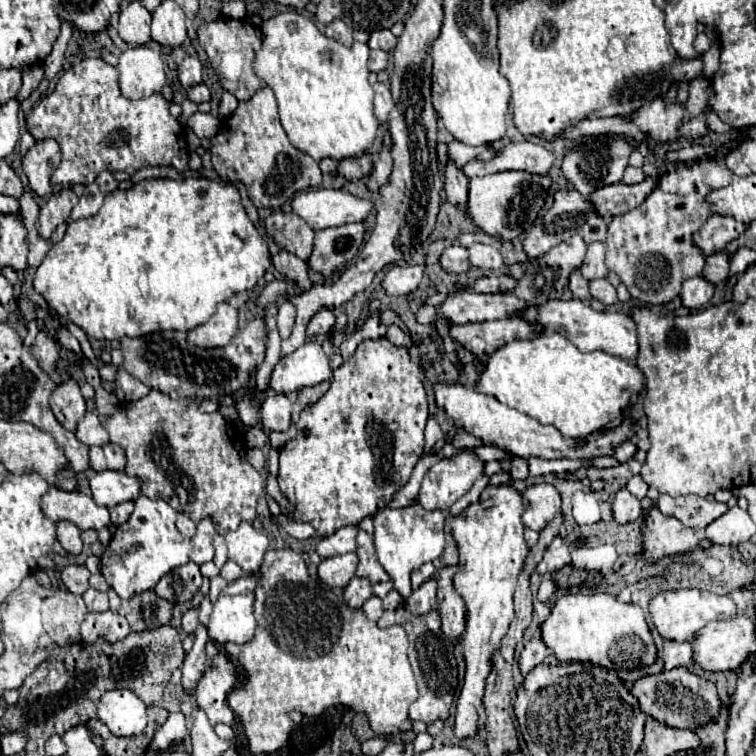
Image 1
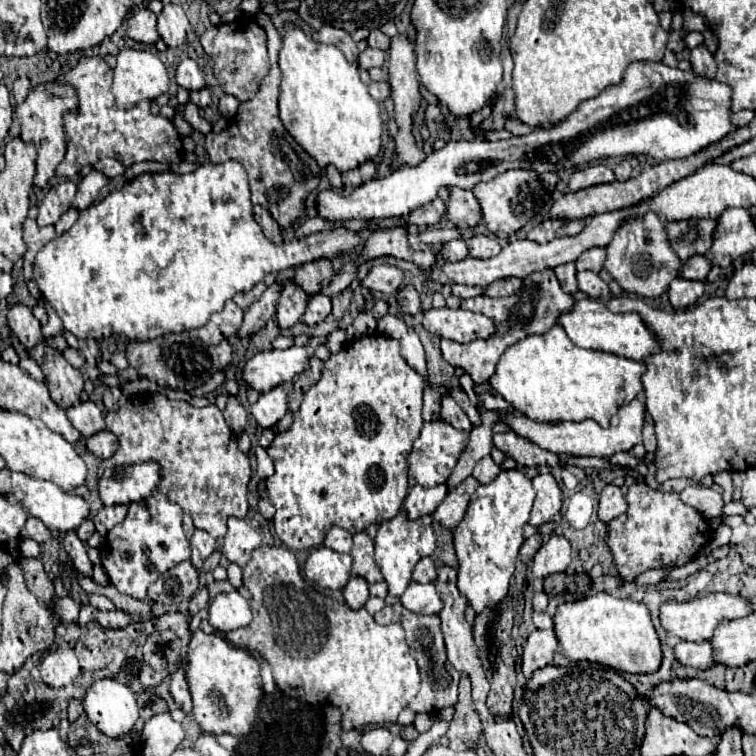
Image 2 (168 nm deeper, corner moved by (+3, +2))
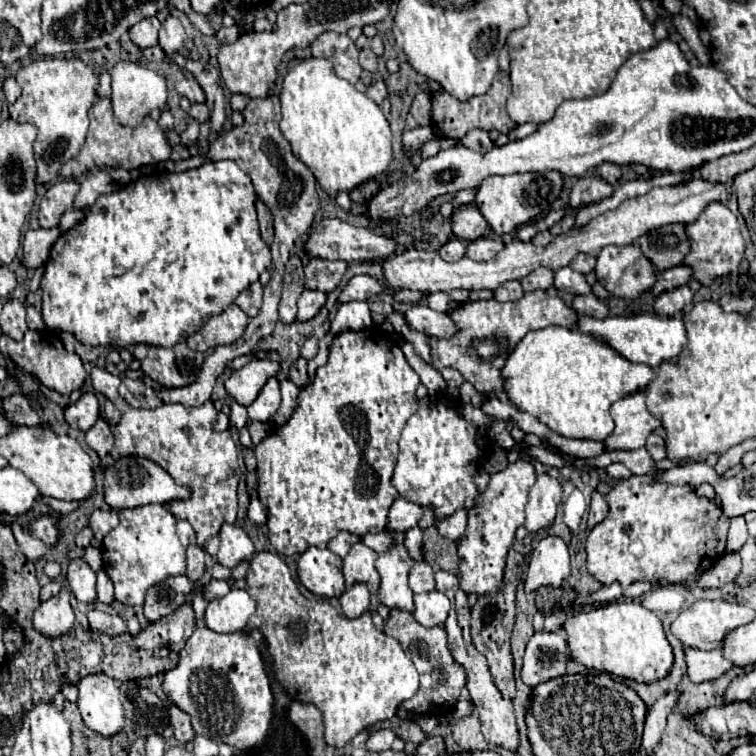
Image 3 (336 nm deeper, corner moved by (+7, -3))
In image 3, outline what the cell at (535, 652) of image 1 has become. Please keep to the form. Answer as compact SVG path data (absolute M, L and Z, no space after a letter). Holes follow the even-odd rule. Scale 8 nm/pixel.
M539 631L535 633L523 655L521 679L525 685L535 687L547 679L561 677L565 673L565 663L569 659L565 635L559 631Z

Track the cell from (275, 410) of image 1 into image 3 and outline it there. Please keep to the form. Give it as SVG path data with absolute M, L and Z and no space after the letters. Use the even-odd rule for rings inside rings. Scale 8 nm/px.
M271 377L271 381L267 381L267 385L263 387L263 393L259 393L259 397L247 407L249 419L251 421L259 421L259 423L271 421L271 417L279 409L279 403L281 403L279 381L275 377Z

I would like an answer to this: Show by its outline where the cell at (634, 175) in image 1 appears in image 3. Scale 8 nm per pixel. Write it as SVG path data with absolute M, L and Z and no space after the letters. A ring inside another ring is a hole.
M603 163L603 165L597 167L597 171L599 171L599 175L601 175L607 183L611 183L611 185L617 185L619 179L621 179L621 167L615 165L615 163Z

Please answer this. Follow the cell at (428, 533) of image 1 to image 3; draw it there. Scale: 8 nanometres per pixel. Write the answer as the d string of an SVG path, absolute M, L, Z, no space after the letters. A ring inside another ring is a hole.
M391 531L393 543L385 553L379 553L375 567L381 575L381 587L379 587L379 601L387 607L399 607L405 611L413 609L413 591L409 589L407 575L413 567L413 559L407 553L405 547L405 533Z

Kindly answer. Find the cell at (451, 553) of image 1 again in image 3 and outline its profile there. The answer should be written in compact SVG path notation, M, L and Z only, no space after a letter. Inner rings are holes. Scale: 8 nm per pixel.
M429 527L423 533L423 557L433 567L449 571L453 575L459 575L459 569L457 569L457 563L459 563L457 543L451 541L451 539L441 537L435 527Z

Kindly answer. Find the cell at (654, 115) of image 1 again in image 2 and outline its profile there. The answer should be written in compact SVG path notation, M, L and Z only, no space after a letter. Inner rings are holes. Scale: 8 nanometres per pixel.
M633 62L629 64L623 80L619 84L607 86L599 96L591 100L583 100L575 112L565 116L561 122L553 124L551 128L537 128L525 136L515 136L509 140L475 140L475 142L447 142L441 150L431 152L421 164L417 166L405 166L395 172L391 172L385 178L375 178L365 182L363 186L355 188L351 196L341 196L335 190L325 190L317 198L319 216L325 220L351 220L351 218L365 218L365 220L379 220L379 218L395 218L405 216L415 208L421 208L437 198L439 188L463 188L473 190L475 184L493 180L497 174L503 174L511 168L523 168L523 170L535 170L539 174L543 172L559 172L563 168L575 168L585 162L593 162L599 158L611 158L611 156L651 156L657 160L677 160L687 158L695 152L701 152L703 148L723 140L731 132L735 132L737 126L731 122L731 88L723 82L705 78L695 74L693 70L679 70L671 68L663 62Z

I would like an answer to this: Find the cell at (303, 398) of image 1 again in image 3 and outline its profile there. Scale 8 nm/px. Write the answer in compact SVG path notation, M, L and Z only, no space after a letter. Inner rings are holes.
M299 357L297 361L295 361L295 365L291 367L291 371L289 371L289 379L295 383L295 385L299 385L301 389L305 389L305 387L309 387L311 385L311 375L307 373L307 361L303 359L303 357Z

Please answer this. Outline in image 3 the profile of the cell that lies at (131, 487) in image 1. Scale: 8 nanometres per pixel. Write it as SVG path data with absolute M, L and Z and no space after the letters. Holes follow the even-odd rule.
M125 457L119 459L115 465L105 469L105 503L117 511L129 509L129 507L139 507L139 505L149 505L149 503L169 503L173 499L187 499L189 489L177 485L171 475L161 469L157 463L143 459L143 457Z

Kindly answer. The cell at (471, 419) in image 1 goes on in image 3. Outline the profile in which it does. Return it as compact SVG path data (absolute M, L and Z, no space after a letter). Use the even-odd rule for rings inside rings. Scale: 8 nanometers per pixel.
M633 393L611 407L611 417L615 421L615 431L603 441L605 451L635 451L645 445L649 433L659 427L645 407L645 393ZM619 409L619 411L617 411Z

